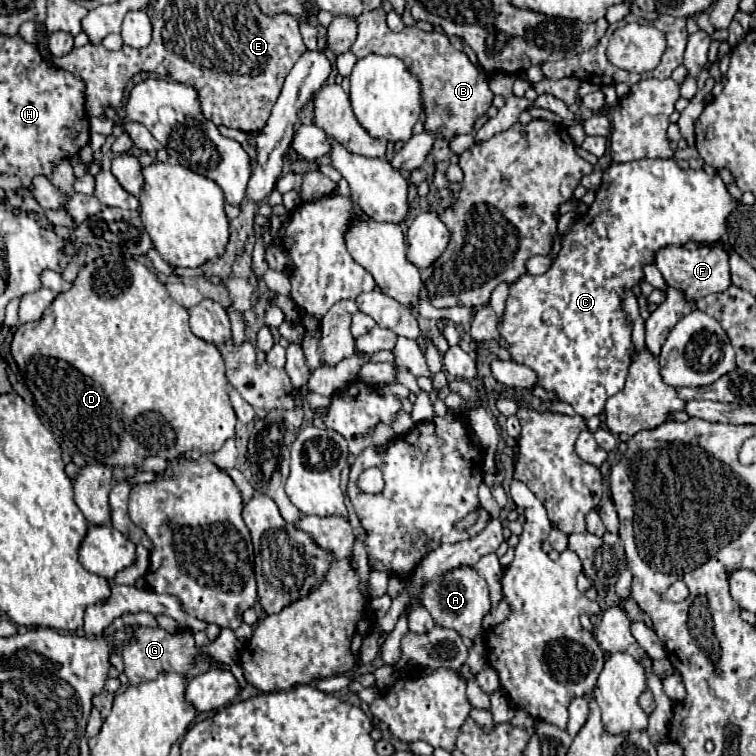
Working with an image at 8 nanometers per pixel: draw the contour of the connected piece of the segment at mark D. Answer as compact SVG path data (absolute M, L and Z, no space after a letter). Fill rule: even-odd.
M123 257L121 261L113 261L113 263L93 261L93 263L85 265L79 271L79 275L75 277L75 281L71 283L71 289L59 293L53 299L53 303L45 309L45 313L39 321L17 327L13 341L11 341L11 355L13 355L15 363L21 367L25 385L33 393L35 403L47 413L51 423L55 427L59 427L65 437L69 437L73 441L73 445L85 457L89 457L97 463L111 465L111 467L139 467L141 461L151 455L157 455L163 459L175 459L175 457L181 457L191 451L213 453L213 451L221 449L221 445L227 439L231 439L235 435L237 419L235 419L233 407L229 403L225 363L223 363L219 349L215 345L209 345L207 341L201 341L199 337L195 337L191 333L187 309L183 305L179 305L175 299L171 299L165 285L159 281L159 277L153 271L149 271L145 265L137 263L131 257Z

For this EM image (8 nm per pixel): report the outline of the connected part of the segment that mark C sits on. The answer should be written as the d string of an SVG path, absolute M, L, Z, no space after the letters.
M641 159L641 161L629 161L629 163L611 163L603 171L601 185L595 191L595 201L591 203L587 213L577 217L573 221L573 225L569 227L569 231L561 237L561 251L553 259L551 267L543 275L529 275L529 273L525 273L525 275L521 275L511 285L511 291L509 291L509 297L507 297L507 303L505 303L505 313L503 313L503 317L501 317L499 325L497 325L499 335L507 343L507 351L511 355L511 359L521 363L521 365L531 367L537 373L537 385L543 387L545 391L553 391L557 399L567 401L569 405L573 405L577 415L593 417L593 415L603 413L605 401L625 387L625 377L627 377L627 371L629 371L629 365L631 365L631 353L633 353L631 329L633 329L633 325L631 325L631 319L627 317L627 313L623 311L623 305L621 305L623 293L627 289L633 289L635 285L641 283L641 279L645 277L643 275L643 267L647 263L651 263L651 257L657 253L657 249L663 249L667 245L685 245L689 241L693 241L693 243L707 243L707 245L717 243L723 237L723 233L725 233L725 221L727 221L727 217L729 217L729 213L733 209L735 209L735 203L733 203L731 195L727 193L725 183L721 181L721 177L715 171L705 171L705 169L683 171L677 165L675 159Z

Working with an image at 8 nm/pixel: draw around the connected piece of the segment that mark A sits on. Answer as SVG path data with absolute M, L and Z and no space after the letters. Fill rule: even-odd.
M459 567L449 573L443 573L437 581L423 587L423 605L431 613L437 625L445 625L447 629L457 629L461 637L475 641L483 633L483 617L491 609L489 589L483 577L477 575L473 567Z

